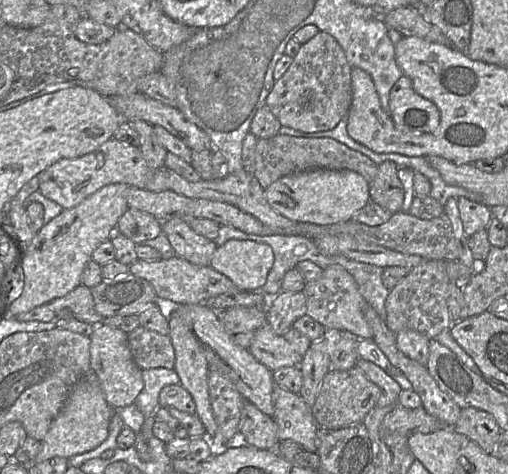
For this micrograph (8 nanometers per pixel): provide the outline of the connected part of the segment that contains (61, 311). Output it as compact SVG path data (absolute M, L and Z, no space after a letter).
M83 284L48 305L57 319L76 319L91 325L103 323L104 318L95 310L91 289Z

